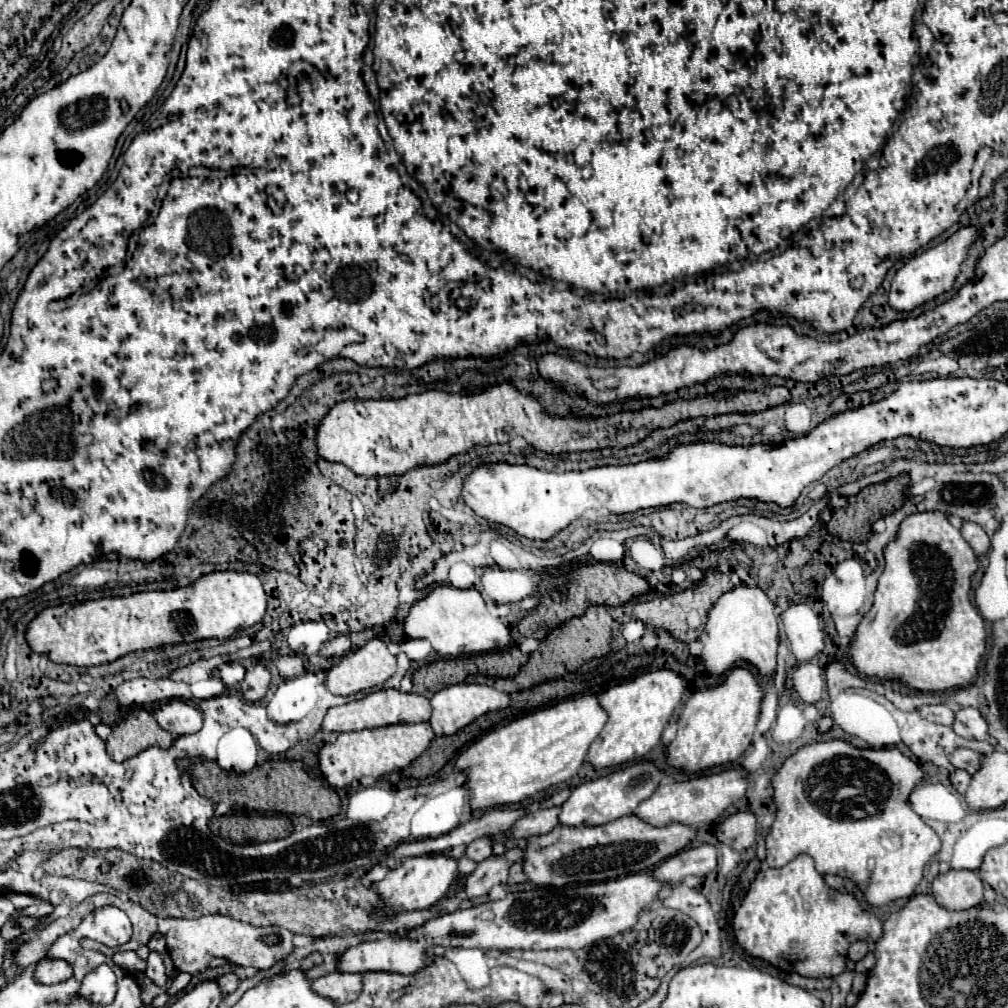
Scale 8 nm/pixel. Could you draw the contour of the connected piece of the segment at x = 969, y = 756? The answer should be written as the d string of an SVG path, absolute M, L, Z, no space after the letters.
M956 749L952 755L950 755L950 763L956 767L956 769L964 769L968 771L970 775L976 773L978 765L980 765L980 755L972 749Z

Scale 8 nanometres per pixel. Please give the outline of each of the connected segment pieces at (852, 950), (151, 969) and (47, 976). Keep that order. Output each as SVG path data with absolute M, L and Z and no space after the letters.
M864 941L853 943L848 949L848 959L857 962L868 953L868 944Z
M150 951L148 957L148 969L146 975L156 983L156 985L164 985L166 983L166 973L164 973L164 965L162 965L162 957L154 951Z
M42 961L36 971L36 979L50 985L56 981L64 981L72 975L72 967L66 961Z

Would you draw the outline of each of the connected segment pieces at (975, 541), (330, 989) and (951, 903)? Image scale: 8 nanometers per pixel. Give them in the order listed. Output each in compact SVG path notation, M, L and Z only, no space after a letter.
M964 521L962 523L962 537L970 543L970 547L974 549L976 555L984 555L990 549L990 539L978 523Z
M328 973L312 983L312 989L318 995L330 997L336 1003L350 1003L362 991L362 973Z
M950 869L936 875L932 881L932 895L936 901L952 911L970 909L984 901L984 887L980 877L968 869Z

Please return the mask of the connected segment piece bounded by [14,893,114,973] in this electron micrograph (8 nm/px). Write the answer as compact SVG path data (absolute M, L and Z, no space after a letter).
M102 893L92 895L86 901L74 905L66 917L54 919L46 927L42 927L30 941L26 941L18 947L18 953L14 957L14 963L18 965L18 973L22 973L22 969L26 969L28 965L38 963L58 935L64 935L70 929L78 927L80 919L84 919L96 907L104 907L104 905L114 905L114 895L102 895Z

